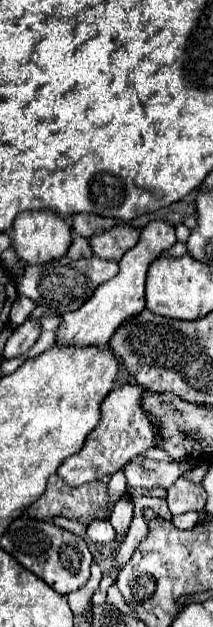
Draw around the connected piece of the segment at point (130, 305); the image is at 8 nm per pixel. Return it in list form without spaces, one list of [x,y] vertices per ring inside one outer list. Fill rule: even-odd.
[[[151,221],[143,231],[139,243],[123,255],[119,261],[119,273],[107,283],[99,285],[97,291],[79,307],[79,311],[67,313],[63,325],[57,333],[59,345],[107,345],[111,335],[119,329],[123,321],[133,315],[139,315],[145,309],[145,279],[149,265],[175,243],[175,229],[167,221]]]

